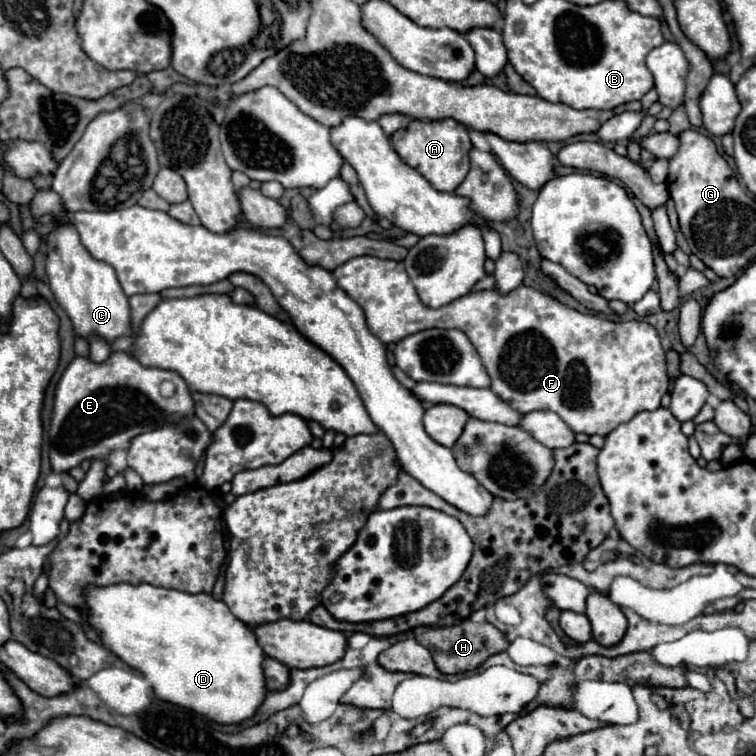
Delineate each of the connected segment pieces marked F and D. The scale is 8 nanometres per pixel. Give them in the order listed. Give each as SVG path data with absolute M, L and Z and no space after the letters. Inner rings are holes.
M376 256L352 258L346 264L338 266L332 274L338 286L362 306L368 328L384 344L396 344L402 338L428 328L458 328L478 350L482 364L492 380L490 388L502 400L524 414L534 410L556 412L574 432L584 432L588 436L608 436L614 428L618 428L618 424L632 420L638 412L656 410L662 396L668 392L664 348L656 330L646 322L614 322L592 314L580 314L578 310L572 310L552 296L546 296L528 286L518 286L510 294L500 294L498 290L470 292L434 310L420 302L402 262L382 260Z
M112 584L112 586L88 586L86 590L86 606L88 606L88 624L94 626L100 632L100 638L104 642L104 646L110 646L110 650L122 658L130 668L140 670L144 674L144 678L150 682L150 686L154 688L154 694L160 700L172 702L176 706L194 710L218 724L240 724L246 722L248 718L252 718L258 710L258 704L262 704L262 696L266 696L266 680L262 680L262 660L266 660L256 634L242 624L238 618L234 618L228 610L228 606L222 600L214 600L210 594L186 594L186 592L178 592L178 590L168 590L168 588L160 588L160 586L152 586L152 584Z

